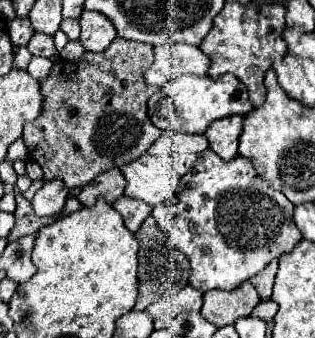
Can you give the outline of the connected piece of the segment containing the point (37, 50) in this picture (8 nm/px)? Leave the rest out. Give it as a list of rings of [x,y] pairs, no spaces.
[[[34,33],[30,43],[28,43],[28,51],[32,55],[40,55],[40,57],[54,57],[56,45],[54,45],[54,37],[52,35],[44,35],[44,33]]]

